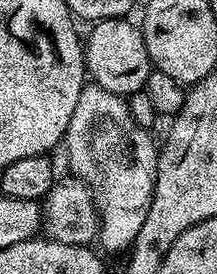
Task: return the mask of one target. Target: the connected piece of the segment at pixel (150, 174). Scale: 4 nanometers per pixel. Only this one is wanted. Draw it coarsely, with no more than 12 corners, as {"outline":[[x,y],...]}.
{"outline":[[82,88],[64,148],[103,252],[148,217],[159,152],[123,96]]}

